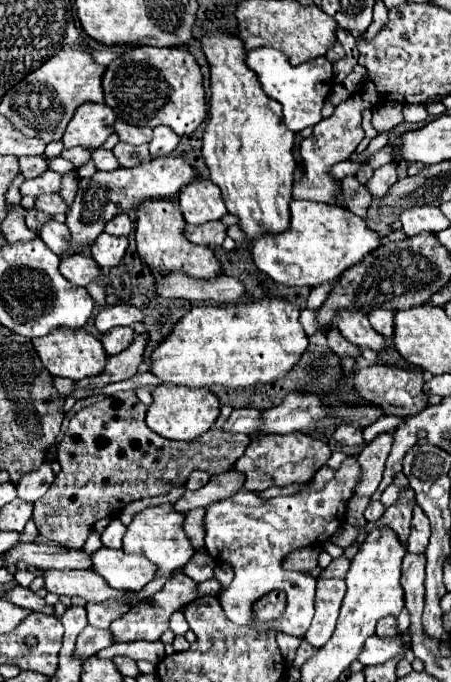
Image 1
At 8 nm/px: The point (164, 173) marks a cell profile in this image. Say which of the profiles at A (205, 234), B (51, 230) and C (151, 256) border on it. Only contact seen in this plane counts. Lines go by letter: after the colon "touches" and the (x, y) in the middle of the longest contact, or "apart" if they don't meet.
A: apart
B: touches (69, 232)
C: touches (147, 200)

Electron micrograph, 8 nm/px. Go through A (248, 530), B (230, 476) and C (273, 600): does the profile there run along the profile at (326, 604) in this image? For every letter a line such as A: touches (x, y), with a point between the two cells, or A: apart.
A: touches (313, 608)
B: apart
C: apart

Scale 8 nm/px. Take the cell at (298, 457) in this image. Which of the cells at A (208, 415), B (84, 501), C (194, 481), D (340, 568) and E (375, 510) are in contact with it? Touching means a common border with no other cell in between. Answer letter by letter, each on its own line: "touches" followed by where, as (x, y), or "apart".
A: apart
B: touches (243, 453)
C: apart
D: apart
E: apart

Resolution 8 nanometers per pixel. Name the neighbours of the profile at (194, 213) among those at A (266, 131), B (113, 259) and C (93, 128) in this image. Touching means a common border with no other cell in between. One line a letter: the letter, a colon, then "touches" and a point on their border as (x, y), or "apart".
A: touches (221, 194)
B: apart
C: apart

